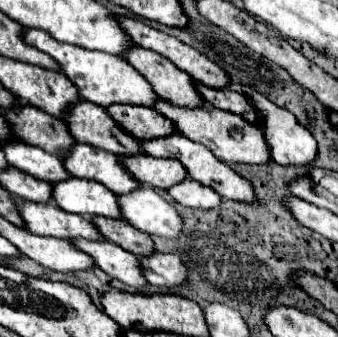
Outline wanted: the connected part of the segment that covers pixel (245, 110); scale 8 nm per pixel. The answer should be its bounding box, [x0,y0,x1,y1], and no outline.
[197,83,259,125]

